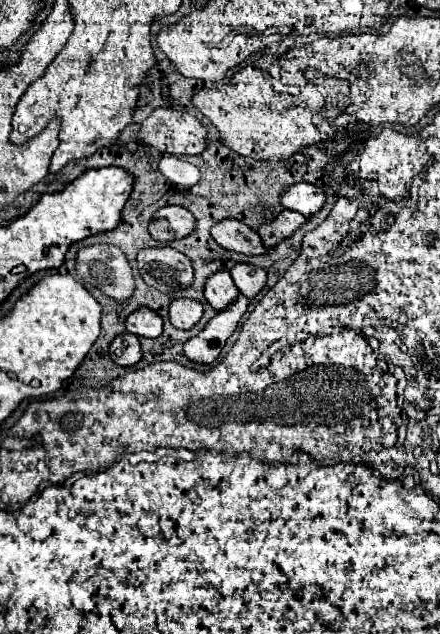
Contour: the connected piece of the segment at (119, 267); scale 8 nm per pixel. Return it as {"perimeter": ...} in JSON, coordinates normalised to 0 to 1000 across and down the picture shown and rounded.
{"perimeter":[[[207,386],[180,393],[175,431],[261,475],[289,475],[307,459],[298,418],[280,396],[257,386]]]}

